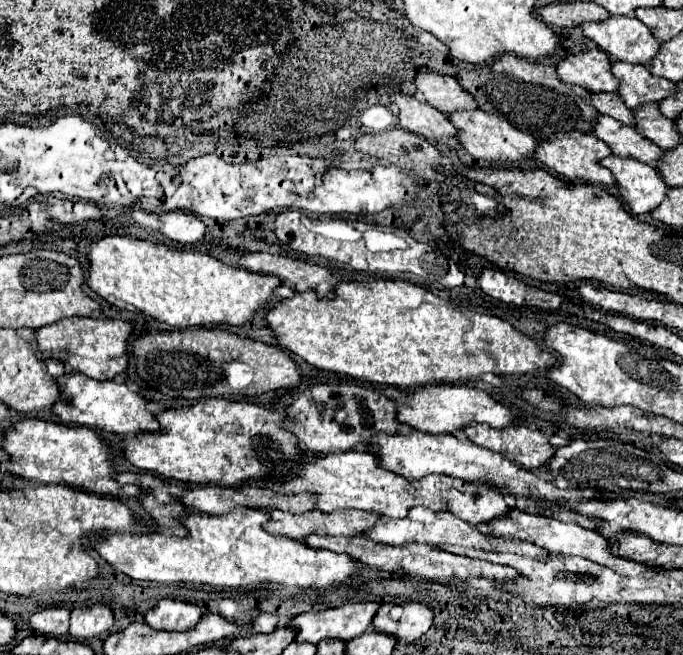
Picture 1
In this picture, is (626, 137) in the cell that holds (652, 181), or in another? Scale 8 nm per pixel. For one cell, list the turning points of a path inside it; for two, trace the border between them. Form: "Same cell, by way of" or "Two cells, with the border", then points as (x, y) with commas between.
Two cells, with the border (613, 154), (617, 155), (618, 157), (637, 159), (642, 163), (657, 168)

